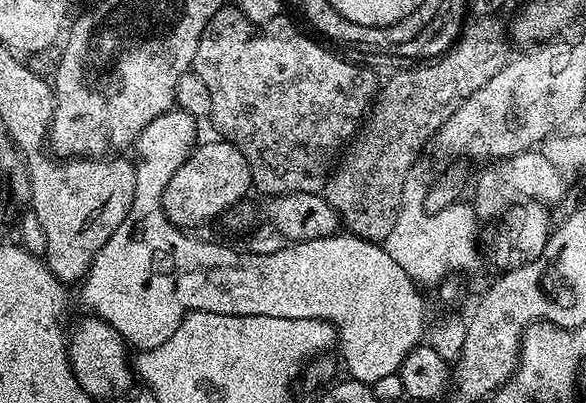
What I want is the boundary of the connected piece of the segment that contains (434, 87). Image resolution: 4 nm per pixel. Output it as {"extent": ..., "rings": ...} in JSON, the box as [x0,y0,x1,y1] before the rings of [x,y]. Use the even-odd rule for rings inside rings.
{"extent":[323,16,511,244],"rings":[[[497,16],[474,17],[473,23],[470,21],[462,29],[457,35],[457,41],[444,54],[424,64],[414,65],[417,66],[414,70],[401,70],[386,82],[384,79],[359,137],[348,147],[344,157],[336,163],[323,191],[327,201],[341,217],[342,227],[348,233],[378,244],[392,239],[393,231],[397,229],[397,220],[401,217],[401,197],[405,191],[407,176],[422,157],[421,149],[436,139],[439,128],[447,124],[447,120],[459,108],[459,104],[467,100],[467,96],[479,92],[479,88],[483,88],[487,80],[495,76],[495,72],[499,72],[509,63],[511,38],[507,33],[506,23],[504,26],[499,19]]]}

